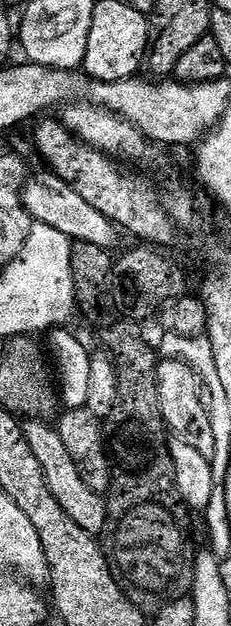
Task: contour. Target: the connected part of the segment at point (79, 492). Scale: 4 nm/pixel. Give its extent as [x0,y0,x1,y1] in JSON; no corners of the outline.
[23,419,107,536]

